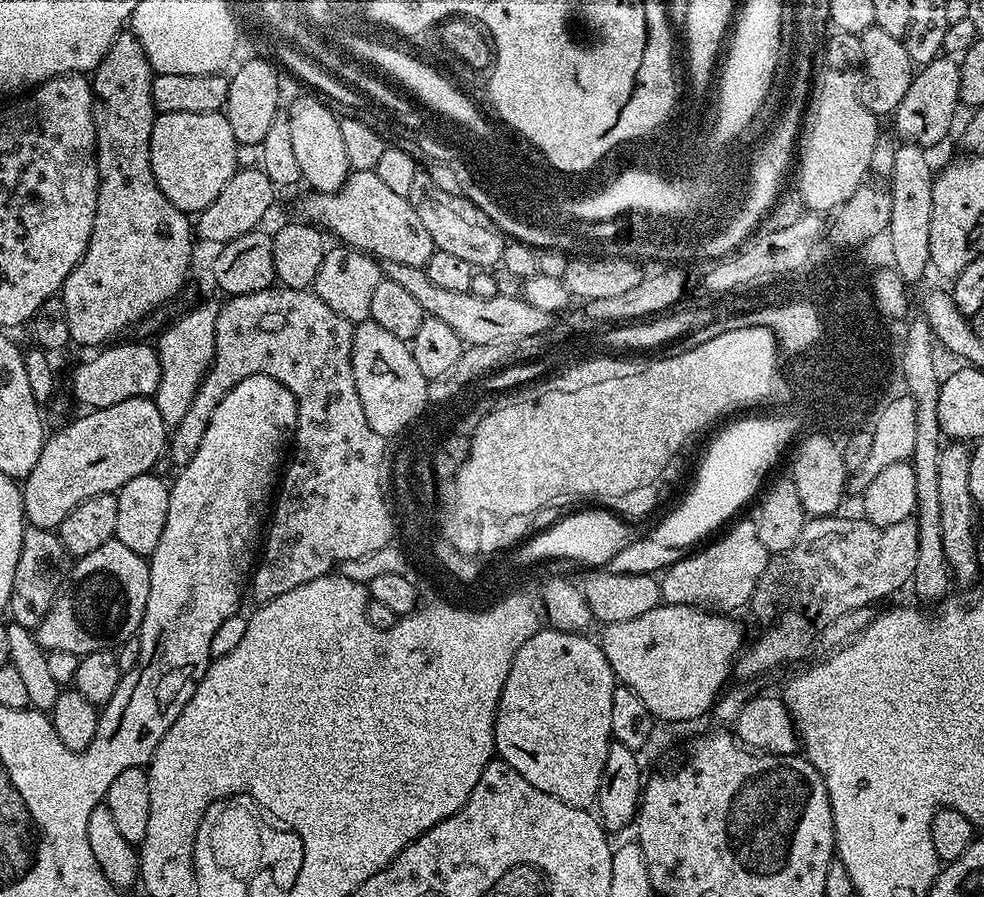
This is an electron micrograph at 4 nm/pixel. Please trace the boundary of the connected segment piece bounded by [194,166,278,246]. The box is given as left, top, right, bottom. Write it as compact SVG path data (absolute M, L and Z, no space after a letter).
M259 166L253 168L237 167L236 172L222 186L222 194L210 202L204 211L199 213L198 219L194 224L194 232L197 237L209 240L215 246L223 246L230 243L234 238L242 238L242 234L257 231L264 220L264 215L272 208L272 203L276 200L278 189L276 185L266 178L264 169Z

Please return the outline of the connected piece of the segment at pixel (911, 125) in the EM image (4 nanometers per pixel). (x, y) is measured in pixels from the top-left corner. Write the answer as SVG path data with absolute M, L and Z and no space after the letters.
M941 54L913 75L910 90L906 90L906 98L898 102L894 113L895 134L901 141L931 149L931 144L949 139L951 118L960 105L960 65L951 55Z

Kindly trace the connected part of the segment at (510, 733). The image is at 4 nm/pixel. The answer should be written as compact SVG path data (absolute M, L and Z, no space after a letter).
M541 627L514 654L506 686L502 686L496 707L495 755L504 760L546 794L575 808L591 809L600 789L602 770L606 766L608 750L613 743L610 730L610 702L618 687L616 675L599 643L579 631L563 632L561 628Z

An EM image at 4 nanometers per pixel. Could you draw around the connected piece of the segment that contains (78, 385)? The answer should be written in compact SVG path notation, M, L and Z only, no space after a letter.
M116 342L113 343L111 346L104 346L99 349L95 353L96 356L93 360L88 360L85 364L80 364L77 366L76 369L72 372L72 392L74 395L77 396L78 399L81 400L82 403L88 404L84 405L87 406L89 409L94 408L105 408L106 406L114 406L117 402L126 402L126 398L142 398L143 396L147 396L149 398L155 397L156 391L158 390L158 382L162 378L162 366L160 365L160 355L156 353L155 347L151 343L149 344L120 344L124 342Z

